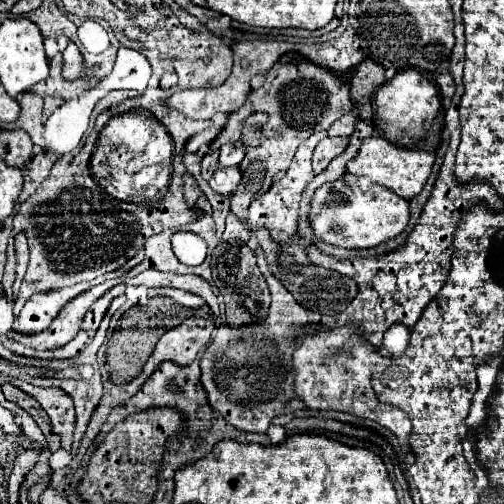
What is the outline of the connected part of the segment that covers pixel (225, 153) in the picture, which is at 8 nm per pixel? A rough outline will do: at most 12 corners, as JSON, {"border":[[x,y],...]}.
{"border":[[243,144],[221,148],[221,166],[239,166],[245,156]]}

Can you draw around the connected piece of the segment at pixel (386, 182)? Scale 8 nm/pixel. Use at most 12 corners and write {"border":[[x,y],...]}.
{"border":[[363,140],[347,172],[411,200],[433,168],[431,152]]}

